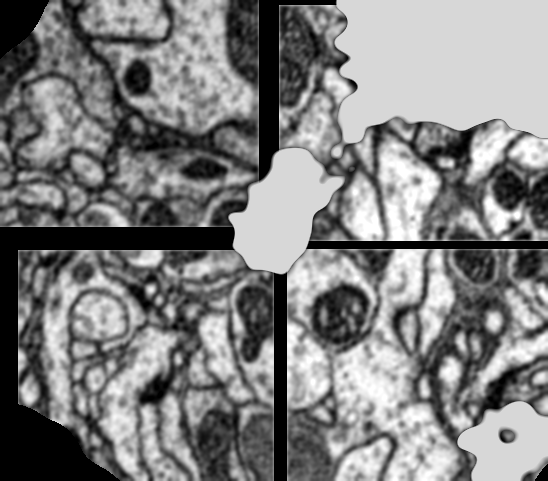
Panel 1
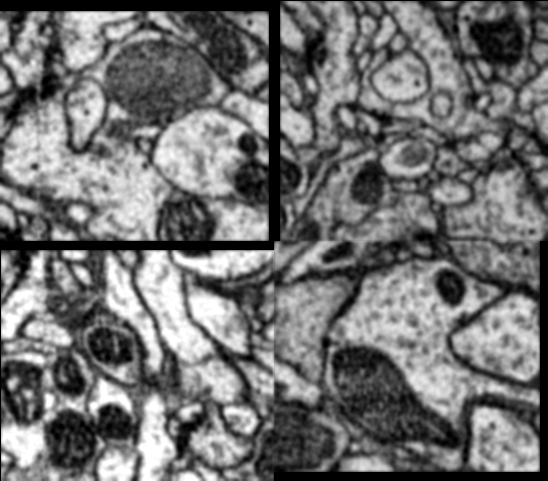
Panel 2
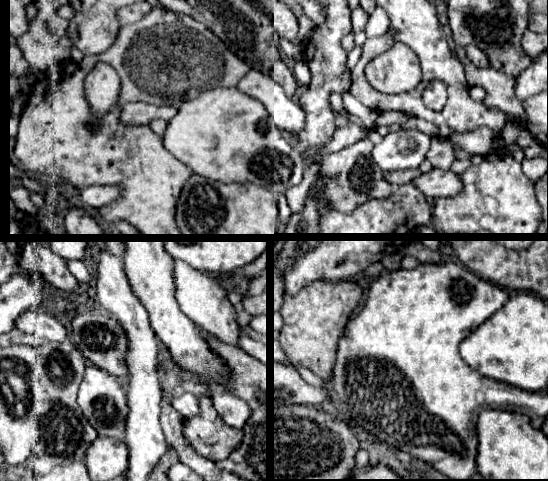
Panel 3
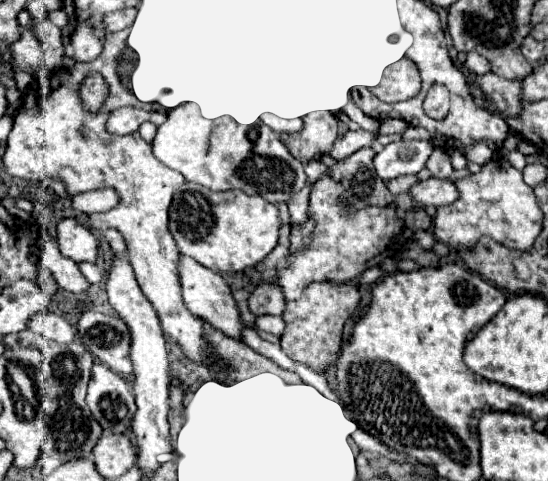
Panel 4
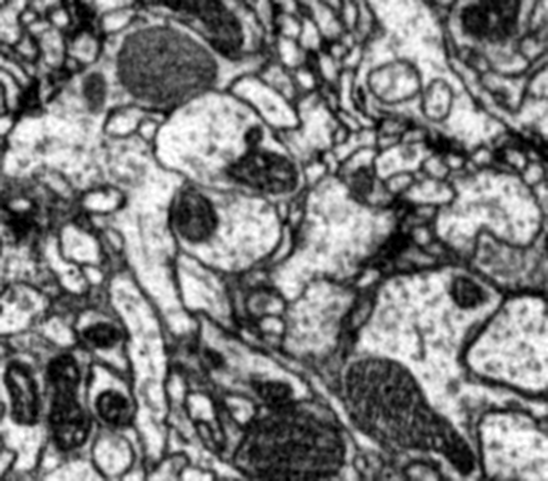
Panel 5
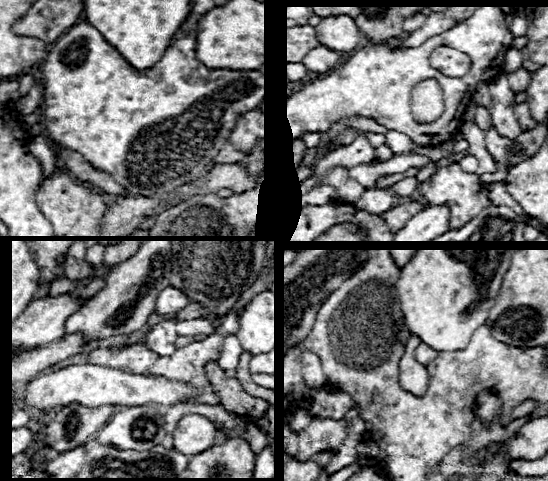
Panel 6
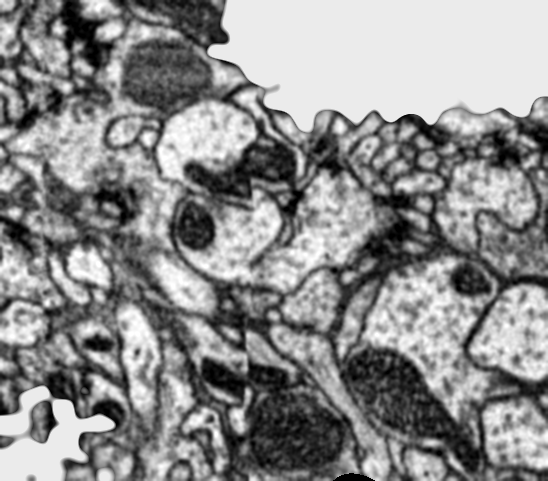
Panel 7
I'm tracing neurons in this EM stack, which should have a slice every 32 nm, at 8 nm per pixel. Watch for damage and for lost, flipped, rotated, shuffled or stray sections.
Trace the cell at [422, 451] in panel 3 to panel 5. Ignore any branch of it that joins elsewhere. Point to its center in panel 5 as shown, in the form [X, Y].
[406, 383]

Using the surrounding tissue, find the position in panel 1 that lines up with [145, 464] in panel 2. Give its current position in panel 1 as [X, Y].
[507, 140]

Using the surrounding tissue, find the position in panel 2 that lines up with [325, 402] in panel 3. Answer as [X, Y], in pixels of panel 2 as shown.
[317, 396]

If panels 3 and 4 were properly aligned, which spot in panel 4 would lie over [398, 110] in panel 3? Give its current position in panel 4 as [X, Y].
[399, 118]

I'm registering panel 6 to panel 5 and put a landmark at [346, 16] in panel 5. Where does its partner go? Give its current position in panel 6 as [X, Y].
[352, 136]

